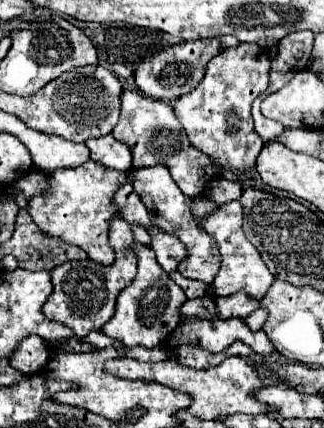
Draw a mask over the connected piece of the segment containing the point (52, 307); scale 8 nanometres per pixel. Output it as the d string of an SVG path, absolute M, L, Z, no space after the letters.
M116 217L110 223L110 237L114 237L114 251L116 251L114 265L104 267L94 261L66 261L50 271L54 291L44 303L42 313L46 315L46 319L70 327L80 339L88 335L88 331L100 331L102 325L110 321L110 317L114 315L116 297L124 287L132 283L136 275L136 255L132 255L132 243L136 241L130 225L122 217L120 219Z

